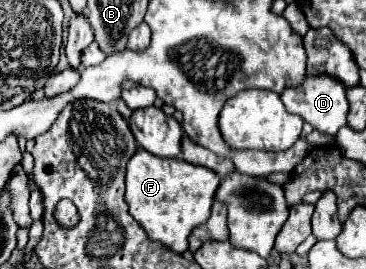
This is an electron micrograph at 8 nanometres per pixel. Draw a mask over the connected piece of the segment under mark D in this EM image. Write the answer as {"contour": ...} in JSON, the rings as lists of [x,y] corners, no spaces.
{"contour":[[[314,74],[314,76],[306,76],[306,80],[300,86],[286,88],[280,98],[288,112],[302,116],[308,124],[312,124],[314,130],[334,136],[346,124],[348,100],[344,92],[346,86],[338,78],[332,78],[330,74]]]}

